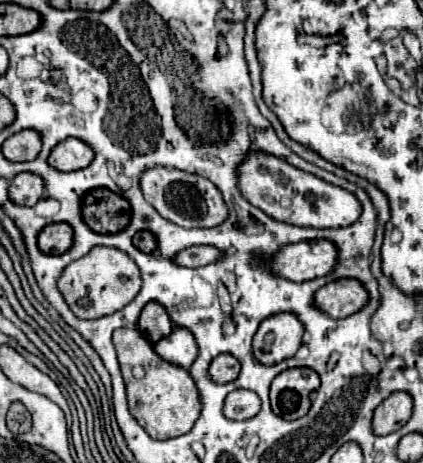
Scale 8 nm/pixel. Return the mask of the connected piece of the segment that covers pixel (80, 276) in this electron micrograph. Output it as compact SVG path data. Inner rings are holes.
M96 246L86 256L70 262L64 268L58 280L58 288L64 300L68 302L70 310L78 318L102 318L122 310L138 296L142 288L142 276L140 276L140 268L126 252L118 248Z

